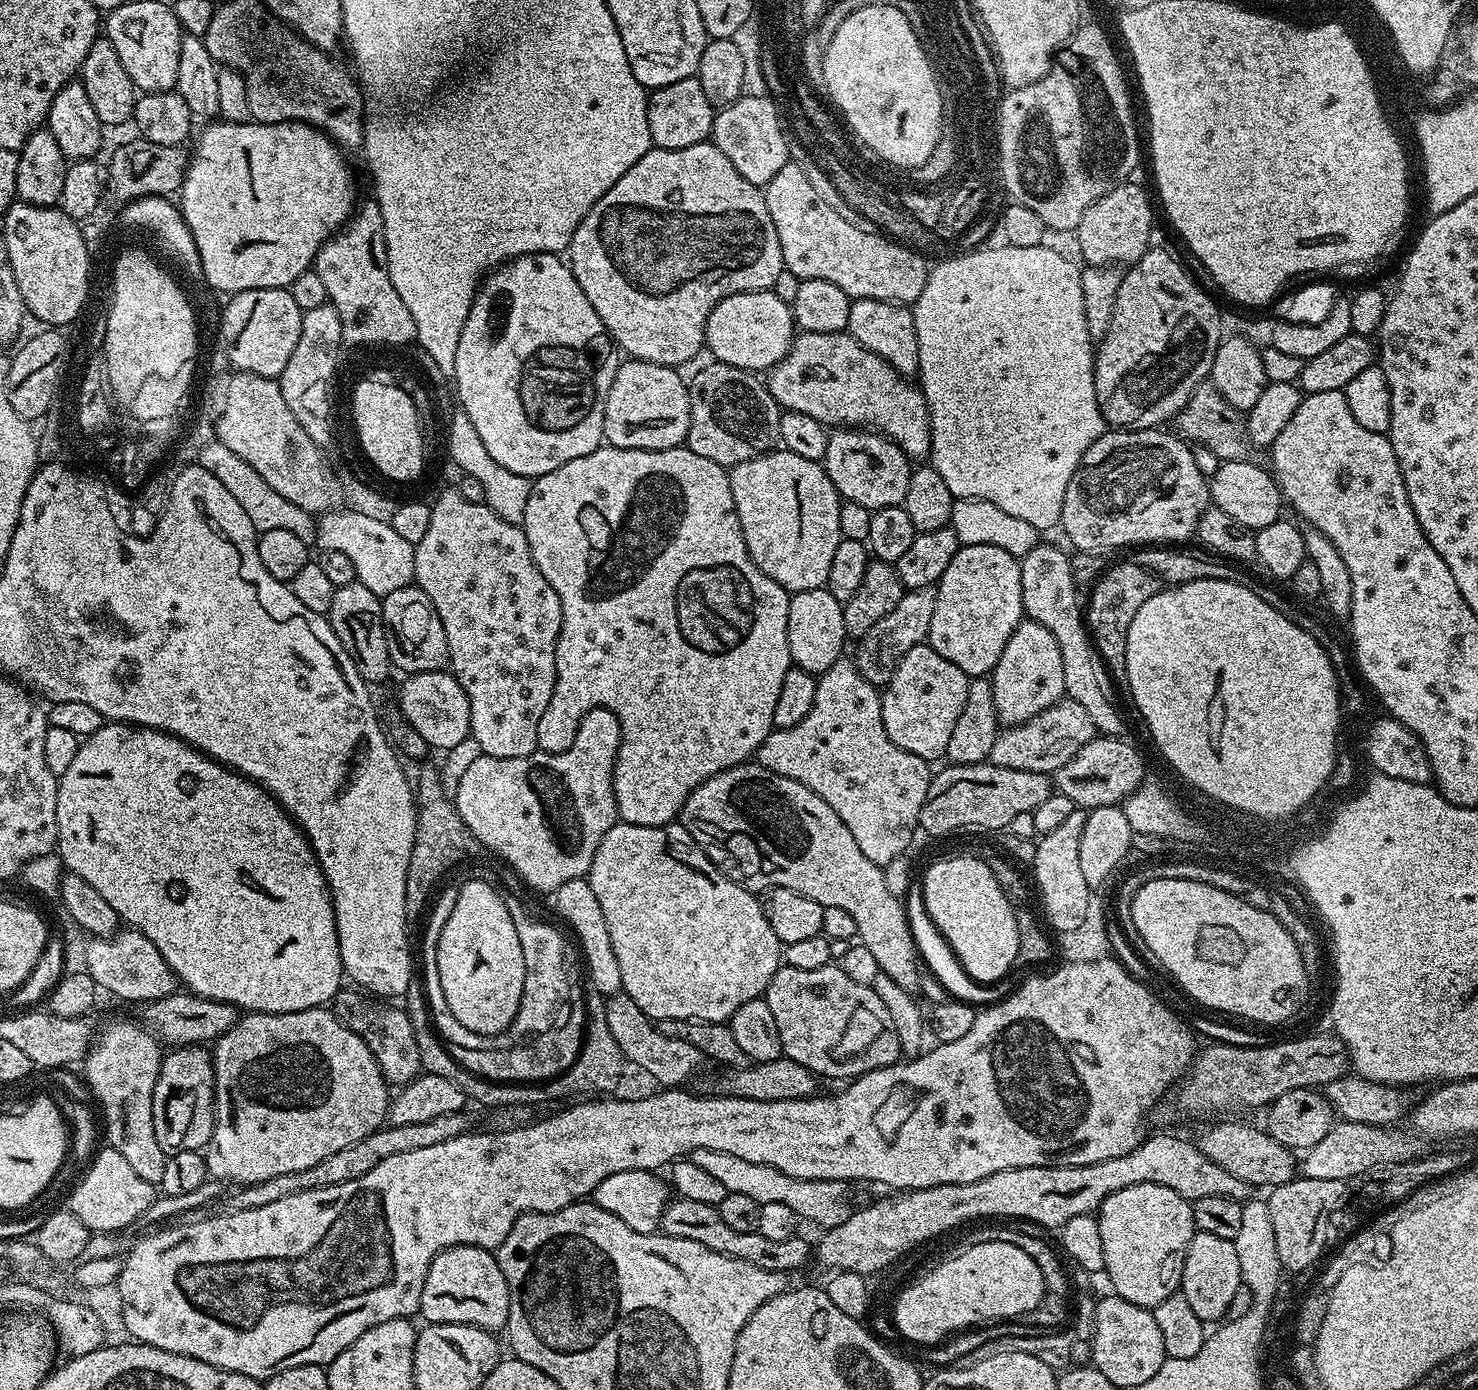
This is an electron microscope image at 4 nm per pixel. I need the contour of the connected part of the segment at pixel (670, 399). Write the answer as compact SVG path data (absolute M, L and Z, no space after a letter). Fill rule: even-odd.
M625 359L614 374L614 382L610 386L610 394L606 394L604 403L604 438L613 448L633 448L634 450L666 450L667 448L681 447L687 441L688 427L690 426L690 398L685 377L680 377L675 367L667 364L655 364L645 360Z

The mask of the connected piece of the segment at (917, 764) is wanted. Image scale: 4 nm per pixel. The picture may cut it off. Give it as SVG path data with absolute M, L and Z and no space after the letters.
M851 659L834 662L830 670L819 673L810 714L798 726L771 732L754 760L818 794L846 822L858 850L883 866L909 851L934 768L890 740L882 722L881 695L881 689L866 682Z

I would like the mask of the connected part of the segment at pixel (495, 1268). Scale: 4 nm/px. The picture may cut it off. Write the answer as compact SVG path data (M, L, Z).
M459 1244L442 1250L430 1262L428 1273L422 1286L422 1302L419 1315L430 1324L465 1324L478 1326L493 1334L499 1333L507 1325L510 1314L510 1290L506 1286L506 1274L502 1274L500 1264L489 1249L475 1248Z

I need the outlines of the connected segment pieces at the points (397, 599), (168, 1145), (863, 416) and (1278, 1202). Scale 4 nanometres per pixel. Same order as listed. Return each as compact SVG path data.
M415 583L394 590L394 594L383 597L384 625L388 631L388 649L393 669L404 671L404 674L417 672L438 672L448 664L448 643L446 630L432 609L430 598Z
M176 1046L165 1055L154 1086L154 1138L165 1154L182 1150L201 1151L216 1121L216 1087L212 1054L204 1046Z
M847 330L834 334L800 332L784 357L767 373L766 383L770 394L785 412L810 414L810 418L818 418L818 422L826 426L879 432L887 440L893 440L909 458L927 457L931 453L930 410L926 406L924 393L909 377L901 376L898 370L894 370L890 362L866 350L866 346L859 344Z
M1299 1178L1279 1184L1267 1193L1270 1222L1274 1226L1274 1246L1278 1246L1281 1269L1304 1272L1324 1252L1330 1237L1330 1214L1346 1195L1346 1184L1330 1178Z

